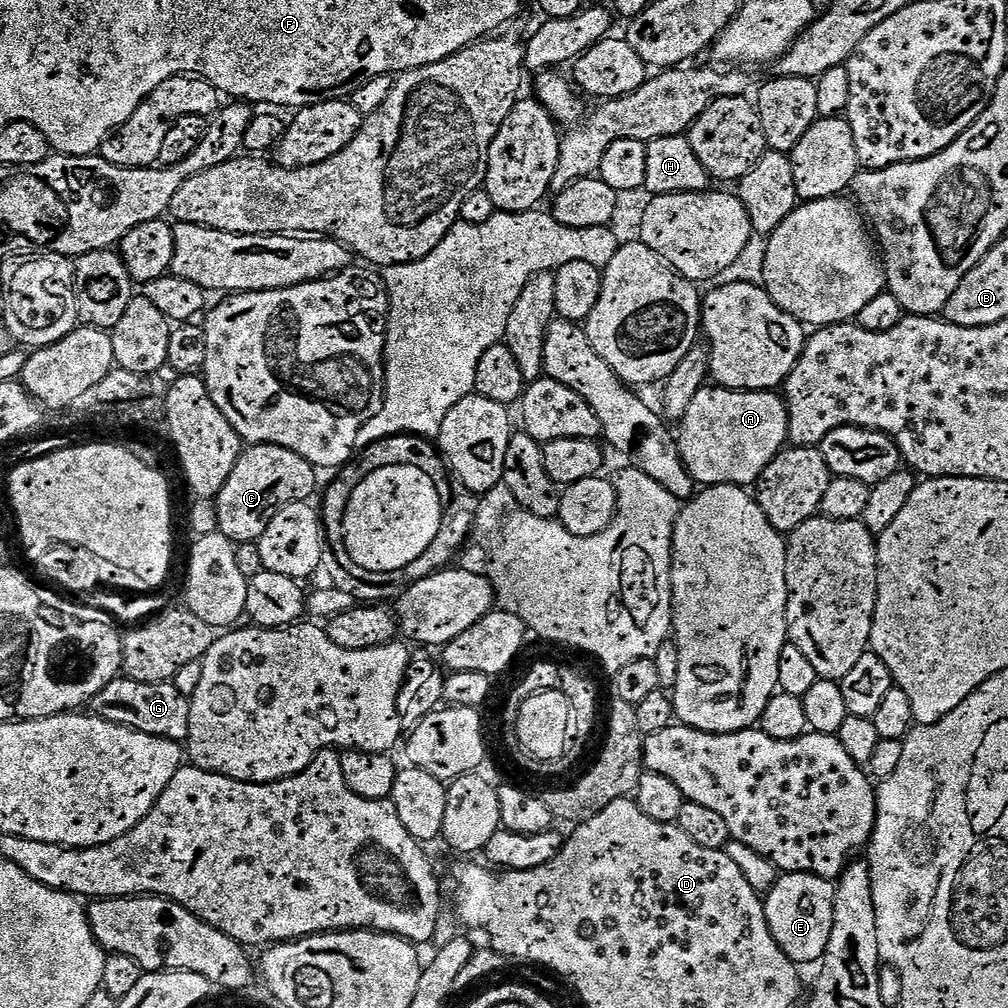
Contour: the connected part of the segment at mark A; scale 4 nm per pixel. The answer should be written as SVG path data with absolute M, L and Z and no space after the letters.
M710 384L700 388L694 396L688 411L680 421L679 428L680 453L684 465L696 483L703 487L734 485L748 488L755 485L766 466L784 450L789 441L788 405L781 395L772 390L749 392Z

